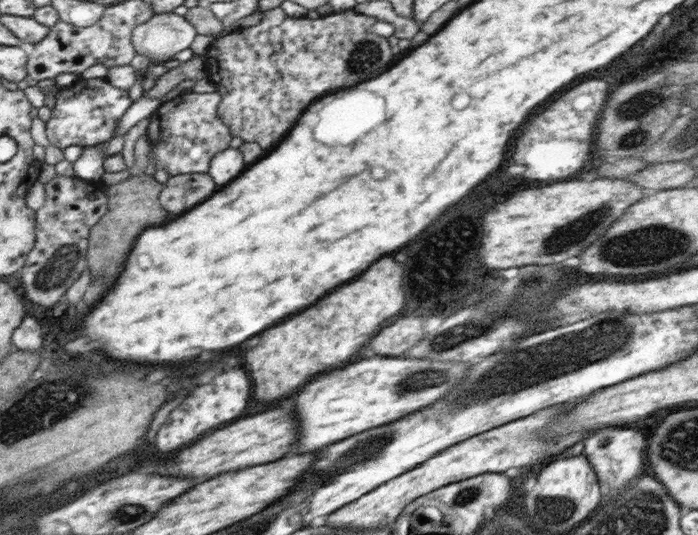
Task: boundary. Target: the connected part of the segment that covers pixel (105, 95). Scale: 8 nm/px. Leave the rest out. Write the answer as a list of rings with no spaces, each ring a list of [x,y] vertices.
[[[106,77],[82,79],[71,86],[63,87],[55,94],[55,106],[52,116],[46,123],[46,131],[51,144],[65,150],[69,146],[91,147],[113,138],[117,121],[125,116],[132,106],[127,91],[113,88]]]

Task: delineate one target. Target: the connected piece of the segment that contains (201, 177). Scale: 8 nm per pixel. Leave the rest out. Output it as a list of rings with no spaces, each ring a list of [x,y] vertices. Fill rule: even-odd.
[[[207,173],[169,177],[160,194],[160,204],[171,214],[181,214],[187,208],[201,204],[215,192],[215,184]]]

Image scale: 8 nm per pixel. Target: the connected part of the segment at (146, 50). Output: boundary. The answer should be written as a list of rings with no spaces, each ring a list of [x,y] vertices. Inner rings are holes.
[[[165,12],[133,27],[130,42],[135,54],[163,63],[177,52],[189,49],[195,36],[195,29],[183,17]]]

